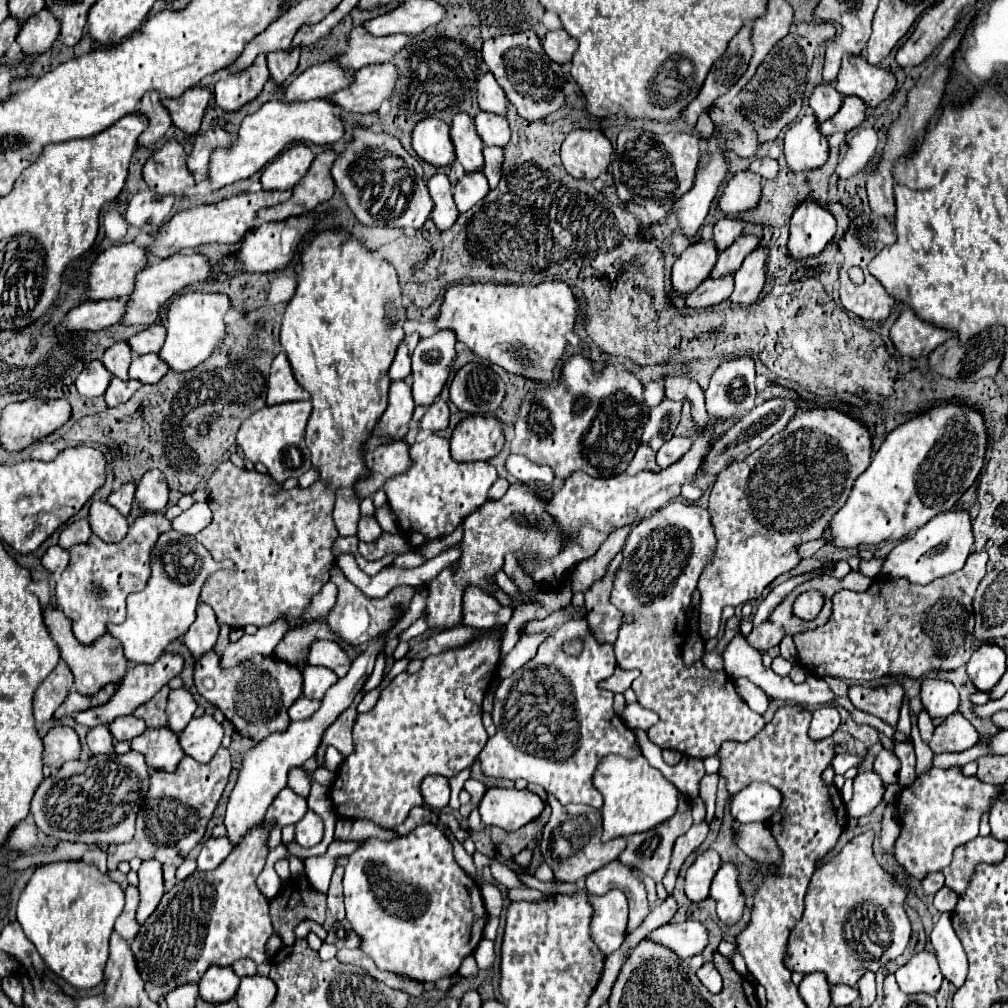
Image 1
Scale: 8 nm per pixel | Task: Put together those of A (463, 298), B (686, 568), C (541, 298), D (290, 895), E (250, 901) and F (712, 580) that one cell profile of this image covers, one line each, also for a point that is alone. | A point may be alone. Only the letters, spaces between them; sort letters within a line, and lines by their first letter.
A C
B
D
E
F

